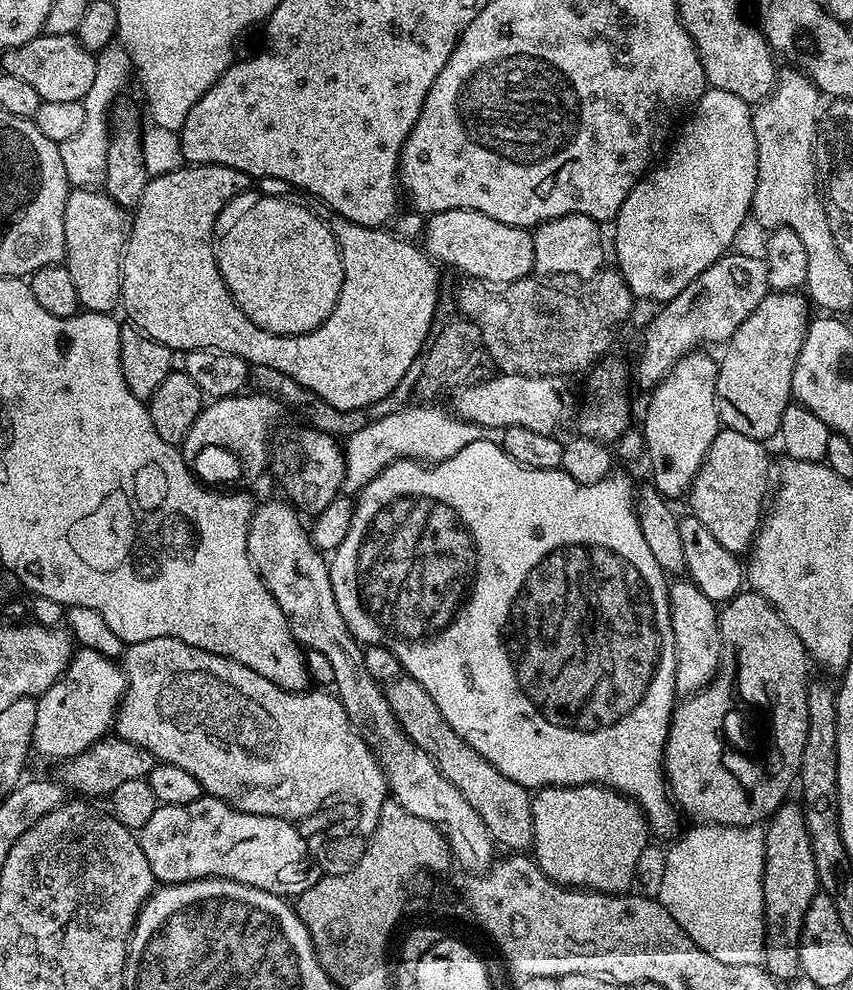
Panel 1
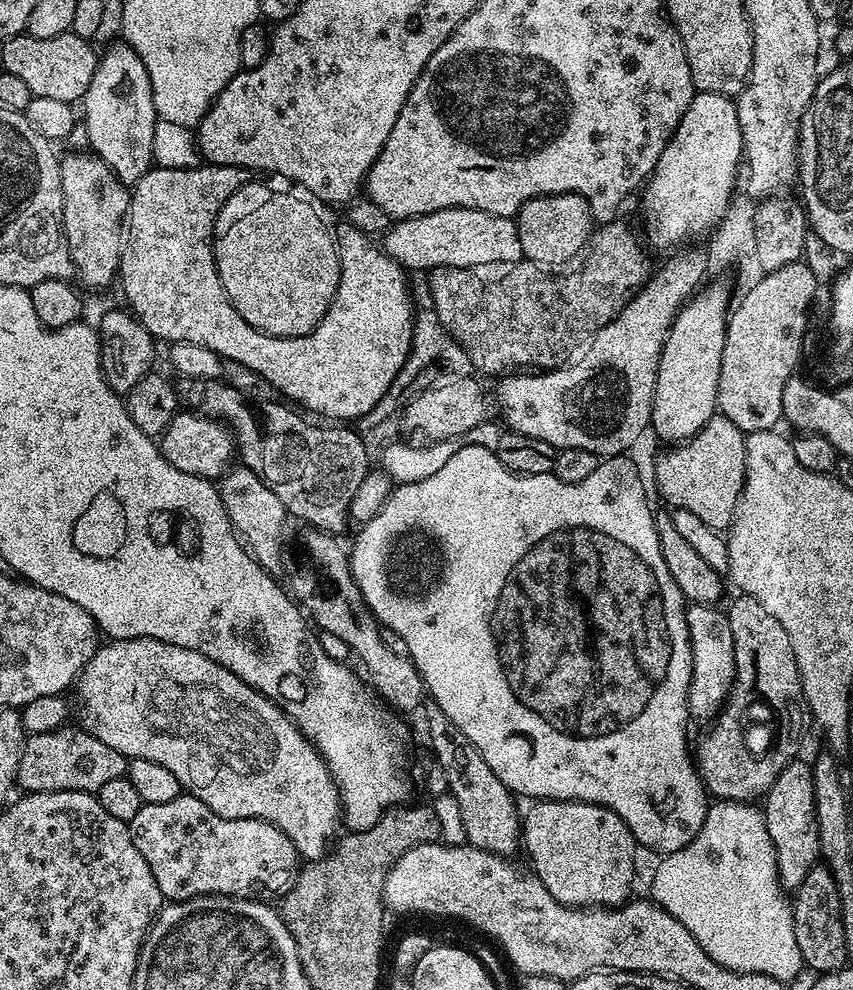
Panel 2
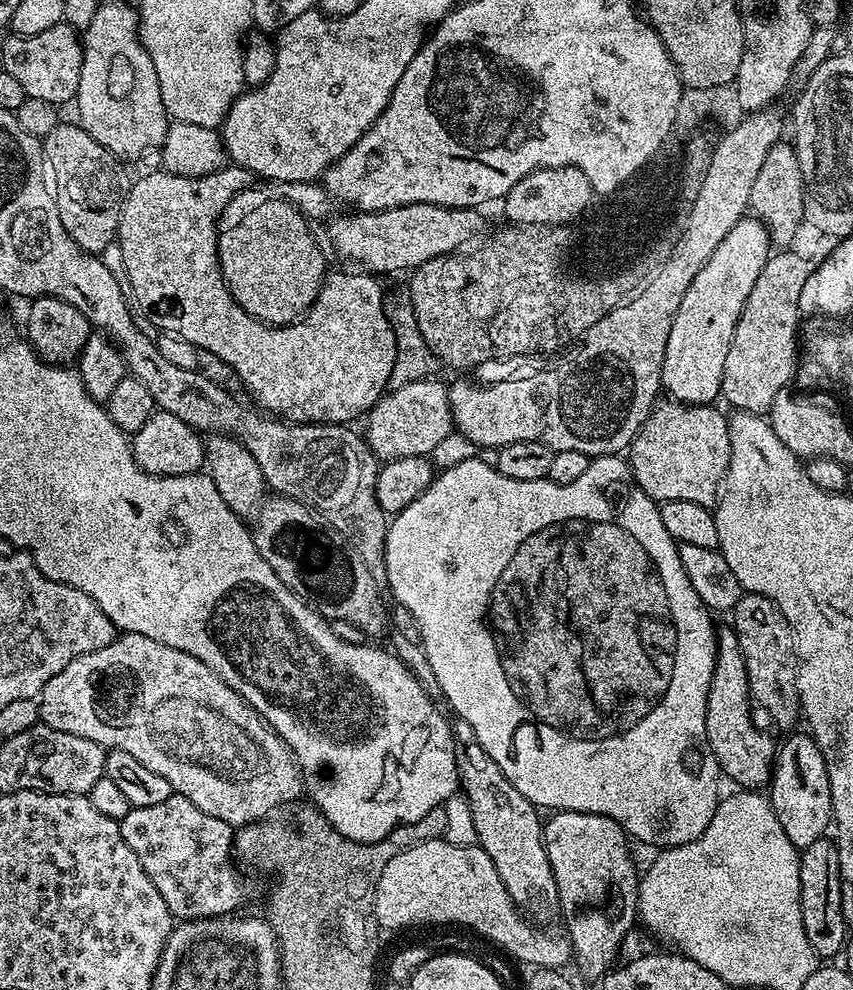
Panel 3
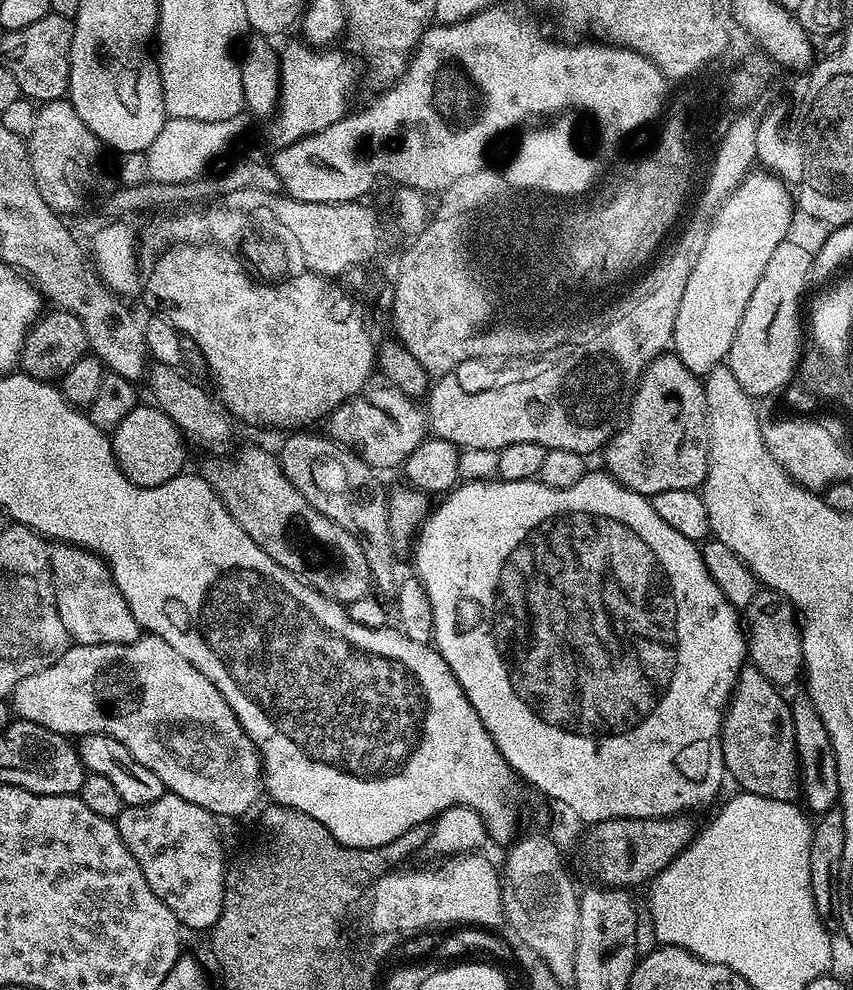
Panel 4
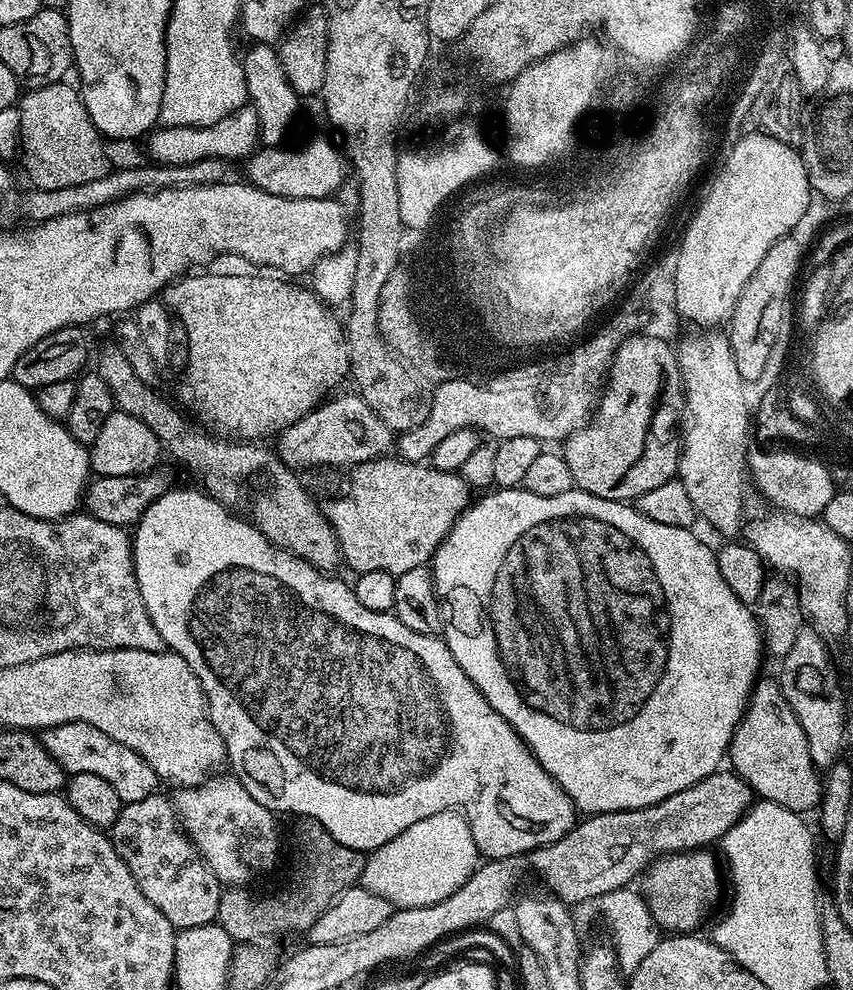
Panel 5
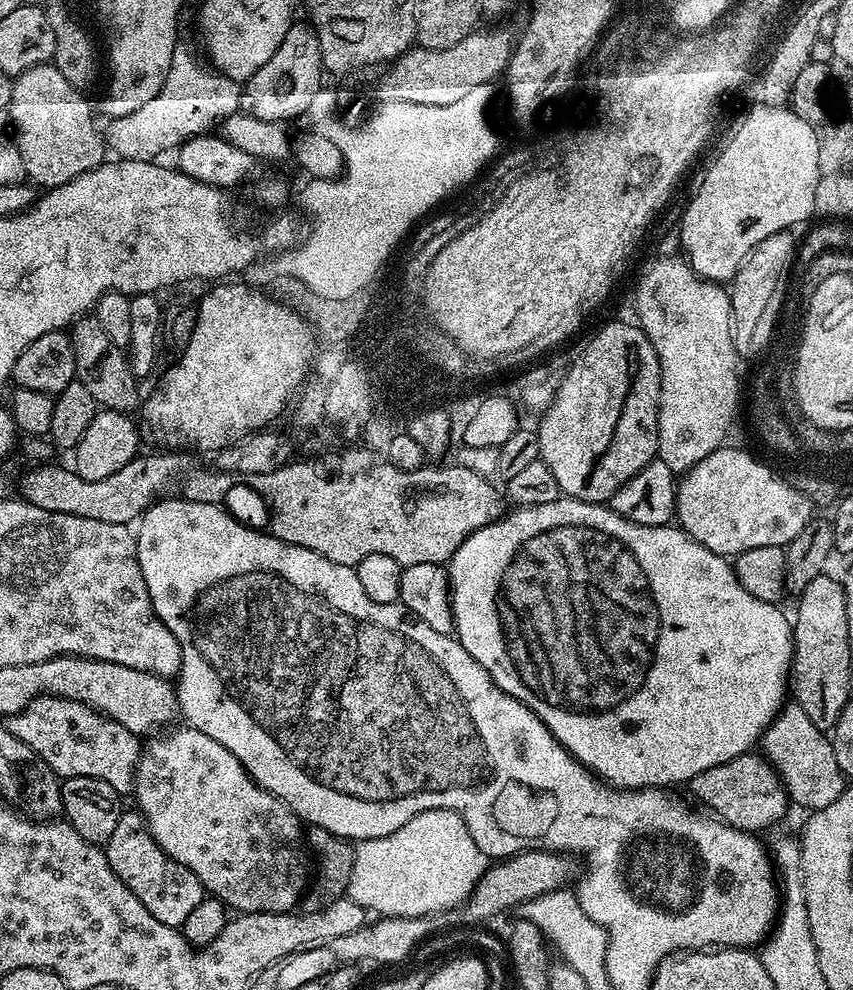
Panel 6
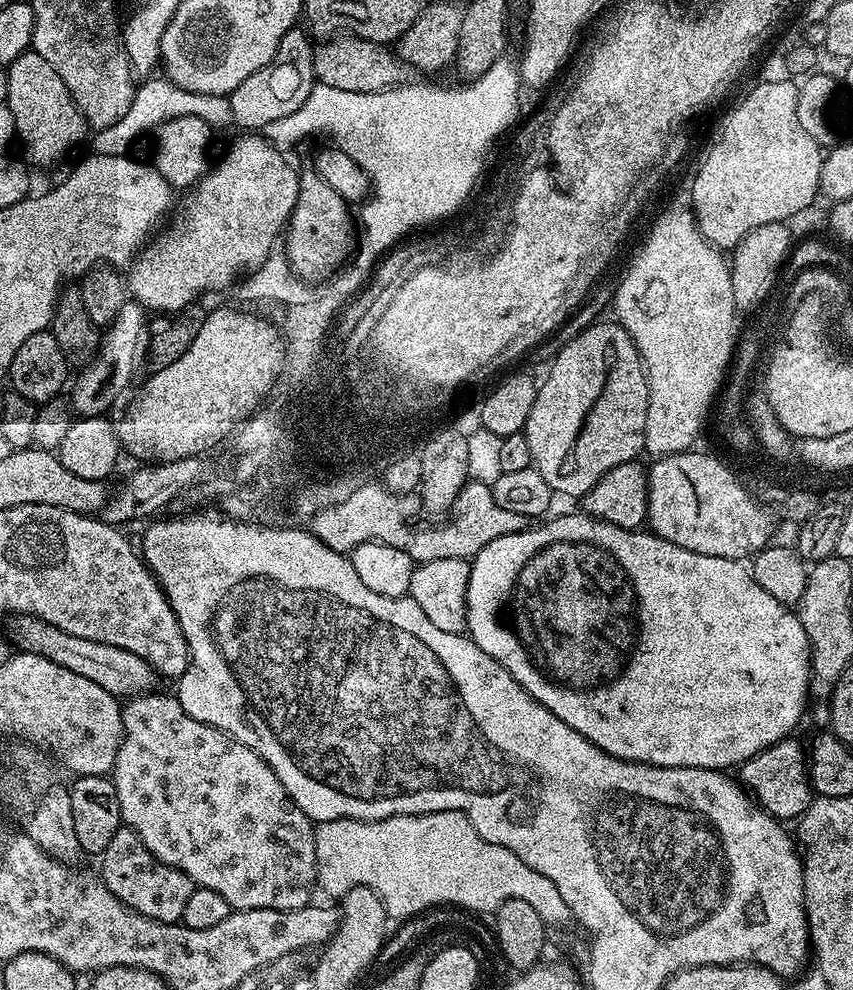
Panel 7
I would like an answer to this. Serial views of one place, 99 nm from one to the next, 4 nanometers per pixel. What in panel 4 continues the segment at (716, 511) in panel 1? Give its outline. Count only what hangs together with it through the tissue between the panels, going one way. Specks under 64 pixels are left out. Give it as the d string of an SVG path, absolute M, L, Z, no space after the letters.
M665 354L655 356L646 366L632 396L626 426L603 449L603 467L617 484L649 498L662 494L662 490L696 490L708 477L708 446L708 407L701 377L688 372L676 355Z

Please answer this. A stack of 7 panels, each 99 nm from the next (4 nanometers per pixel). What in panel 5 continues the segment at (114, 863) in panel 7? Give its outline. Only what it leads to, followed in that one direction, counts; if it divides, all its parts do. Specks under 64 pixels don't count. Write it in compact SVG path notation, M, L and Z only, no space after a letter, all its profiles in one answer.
M153 794L142 798L142 802L130 802L123 805L118 818L112 823L110 839L118 858L126 862L130 874L134 874L134 882L166 914L173 928L179 930L190 926L202 926L211 924L218 914L218 902L222 885L218 877L210 870L210 866L200 857L200 851L194 847L191 840L184 835L180 821L176 818L176 810L171 799L168 800L161 794Z

